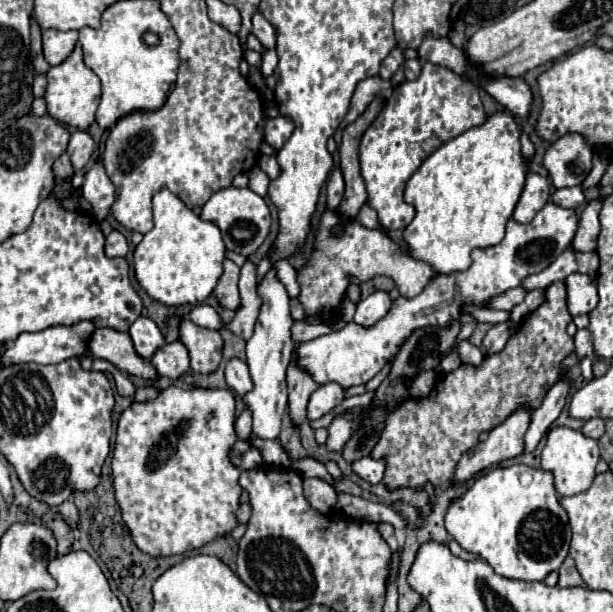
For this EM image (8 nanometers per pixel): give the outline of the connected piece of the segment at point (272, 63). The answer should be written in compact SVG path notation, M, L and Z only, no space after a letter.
M275 49L267 50L262 55L260 70L264 77L273 75L275 68L277 67L278 60L278 55Z

